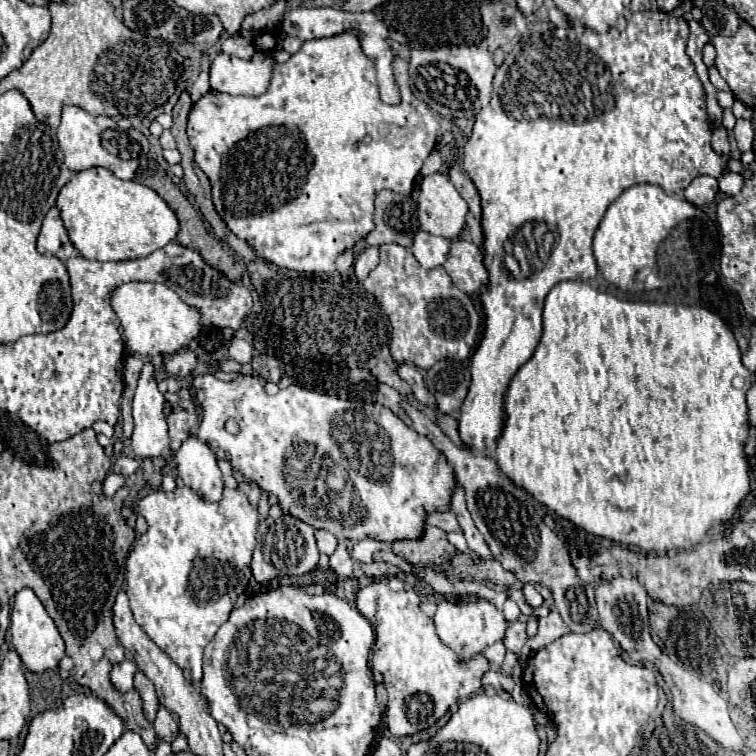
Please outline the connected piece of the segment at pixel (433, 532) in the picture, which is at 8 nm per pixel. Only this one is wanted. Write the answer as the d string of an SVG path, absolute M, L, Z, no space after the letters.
M426 526L424 536L418 540L394 542L392 552L416 568L432 566L436 572L442 572L448 562L458 554L458 550L448 542L446 532L436 526Z

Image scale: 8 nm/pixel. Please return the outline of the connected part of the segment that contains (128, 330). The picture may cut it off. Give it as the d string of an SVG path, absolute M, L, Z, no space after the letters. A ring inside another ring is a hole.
M156 282L122 284L112 296L112 308L120 320L126 350L140 356L174 354L188 348L200 336L200 310L188 306L174 290Z

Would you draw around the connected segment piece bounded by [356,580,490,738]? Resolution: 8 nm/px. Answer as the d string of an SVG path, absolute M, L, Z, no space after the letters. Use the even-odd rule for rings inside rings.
M374 580L356 594L356 608L374 626L376 642L370 666L384 676L384 688L388 692L386 724L396 738L416 734L436 724L460 698L480 694L482 676L490 670L482 654L468 664L460 664L456 654L440 642L432 618L422 614L418 604L420 598L414 590L394 592L386 580Z

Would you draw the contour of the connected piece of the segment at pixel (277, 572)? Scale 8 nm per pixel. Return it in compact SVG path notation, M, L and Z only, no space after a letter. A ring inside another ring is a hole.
M284 514L282 518L266 518L258 526L256 548L252 556L252 574L262 584L276 576L302 576L314 570L318 564L318 548L314 540L314 528L304 524L302 520Z

